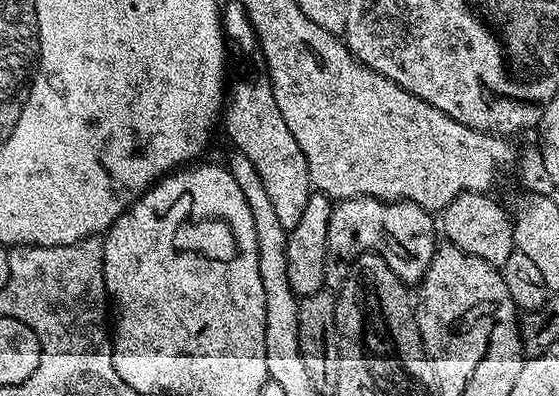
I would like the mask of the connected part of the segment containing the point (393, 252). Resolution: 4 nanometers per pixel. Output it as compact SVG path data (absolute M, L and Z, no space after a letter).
M343 198L332 212L332 220L328 224L328 248L324 264L325 289L336 292L344 284L350 271L350 264L361 254L378 254L396 272L401 282L417 284L428 272L432 264L432 256L436 249L436 218L431 211L420 208L411 202L381 202L379 198Z

